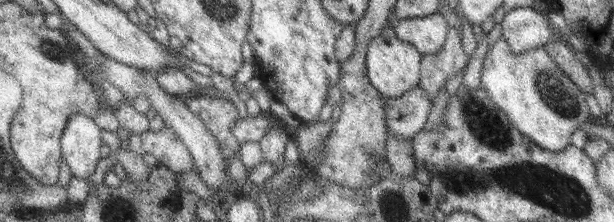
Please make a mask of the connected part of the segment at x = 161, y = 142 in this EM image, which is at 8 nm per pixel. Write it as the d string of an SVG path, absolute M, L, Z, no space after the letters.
M166 126L158 131L130 136L128 150L141 156L150 155L174 173L189 173L195 166L188 148Z

